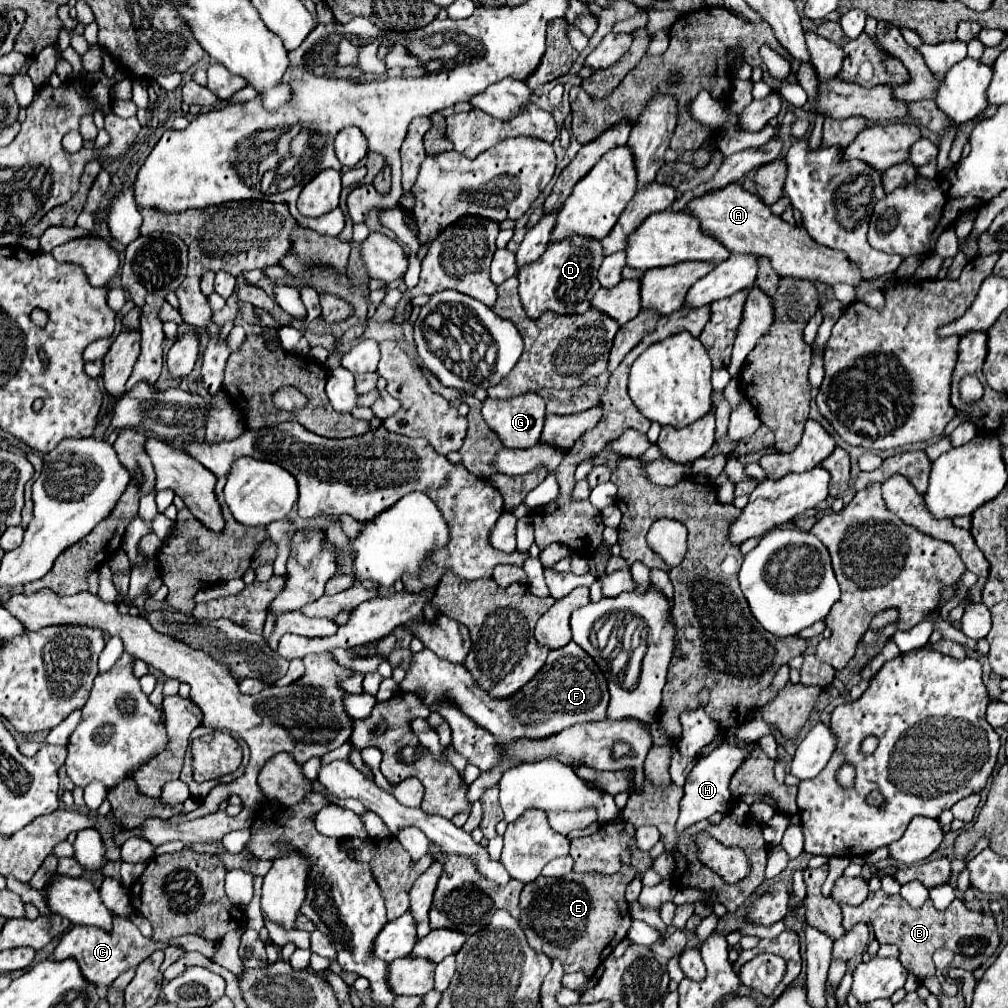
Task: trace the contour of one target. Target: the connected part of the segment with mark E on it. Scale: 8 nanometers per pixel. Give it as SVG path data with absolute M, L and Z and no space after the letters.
M626 865L624 873L614 875L572 871L558 879L538 877L536 881L524 885L518 923L528 939L528 945L550 959L558 959L564 973L584 969L592 975L630 929L632 917L624 899L624 889L634 877L636 871Z

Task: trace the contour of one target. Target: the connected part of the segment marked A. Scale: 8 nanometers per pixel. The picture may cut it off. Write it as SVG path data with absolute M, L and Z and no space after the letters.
M738 183L694 197L692 201L688 201L686 211L700 221L704 233L716 237L722 245L726 245L730 253L756 253L768 257L776 273L780 273L782 277L796 277L810 283L820 281L830 287L838 283L848 283L856 287L864 281L864 277L860 277L860 269L856 269L856 265L852 265L844 257L844 253L812 241L802 225L786 223L782 217L774 215L770 207L760 201L758 195L746 191Z

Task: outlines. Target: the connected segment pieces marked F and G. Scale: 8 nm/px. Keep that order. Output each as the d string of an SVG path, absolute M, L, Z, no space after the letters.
M574 641L554 649L546 659L544 669L540 669L540 673L536 673L536 677L532 677L532 681L520 689L520 693L514 693L504 701L488 697L484 689L476 689L476 681L472 681L472 673L468 673L464 665L442 661L426 647L412 653L412 661L400 689L418 695L424 691L426 695L422 701L428 709L432 709L432 701L436 701L436 697L452 697L452 701L456 701L456 705L460 705L460 709L464 709L464 713L476 721L476 725L482 725L504 743L522 737L542 739L582 721L604 721L608 707L608 685L602 671Z
M524 393L520 397L506 399L506 401L488 397L482 403L482 417L488 423L488 427L498 433L504 447L528 449L540 441L540 433L544 427L544 417L546 417L546 401L538 393Z

